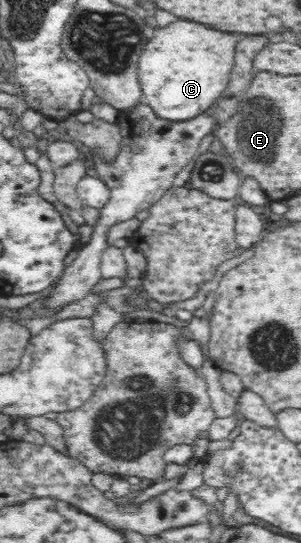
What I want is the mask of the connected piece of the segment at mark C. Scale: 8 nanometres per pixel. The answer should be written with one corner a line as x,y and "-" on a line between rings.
176,21
170,23
168,27
156,29
154,37
148,41
148,47
144,47
137,61
136,74
141,85
142,102
148,104
156,117
170,122
186,122
210,111
227,87
228,73
232,71
234,45
236,45
236,37
232,33
212,31
202,23

